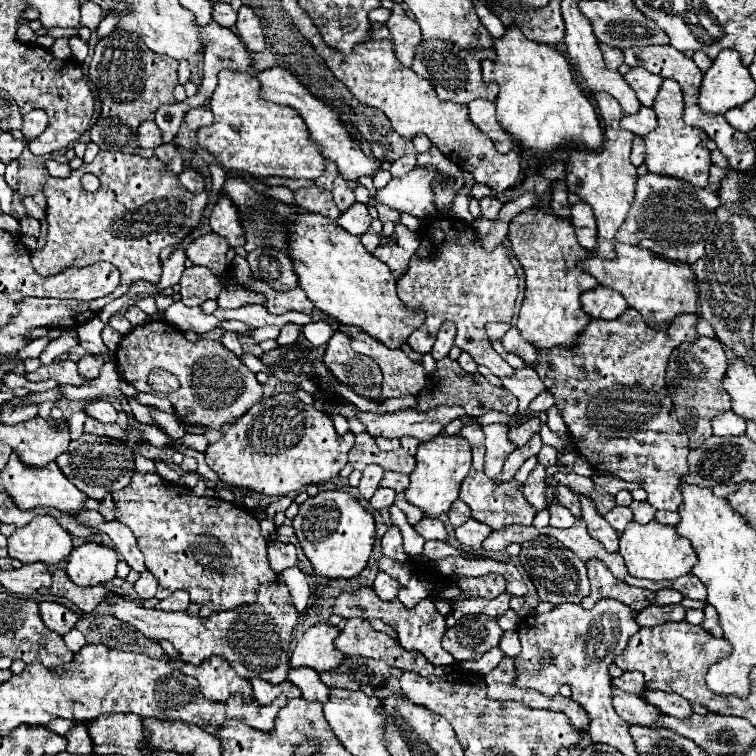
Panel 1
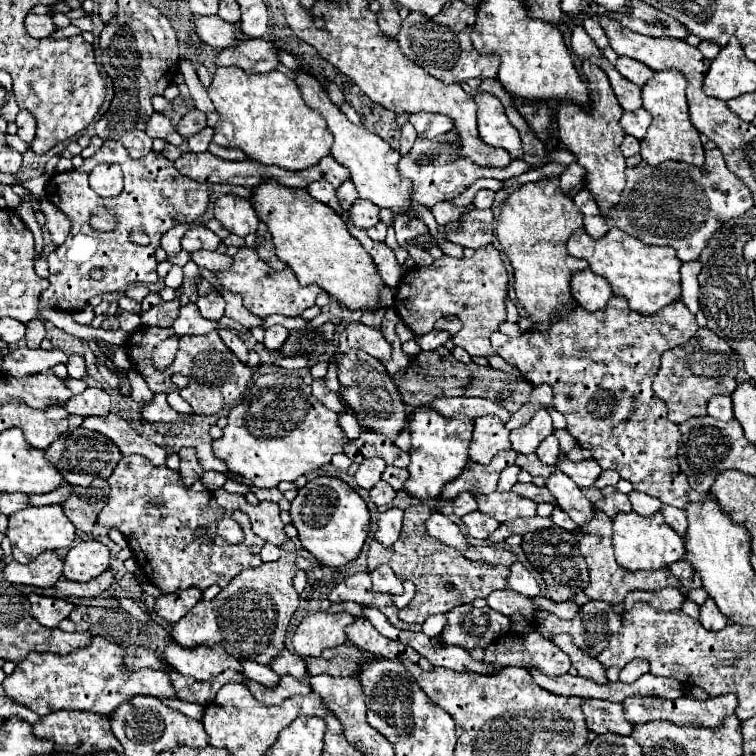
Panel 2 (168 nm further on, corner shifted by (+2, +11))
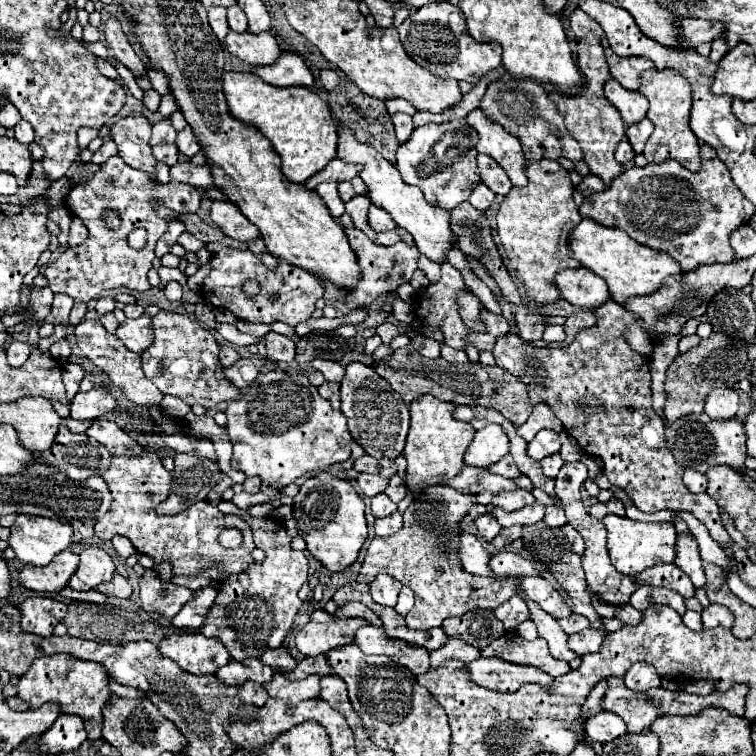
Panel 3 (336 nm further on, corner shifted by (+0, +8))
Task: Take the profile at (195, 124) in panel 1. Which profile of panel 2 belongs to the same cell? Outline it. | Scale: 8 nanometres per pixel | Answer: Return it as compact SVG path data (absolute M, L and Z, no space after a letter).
M189 110L177 124L177 132L187 140L207 126L207 116L199 110Z

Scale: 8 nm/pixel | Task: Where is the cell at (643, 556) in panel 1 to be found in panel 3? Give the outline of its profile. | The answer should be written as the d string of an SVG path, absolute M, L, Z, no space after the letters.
M607 515L603 519L607 527L607 549L609 557L615 565L615 569L623 575L637 575L657 563L673 563L677 557L677 531L675 525L665 521L665 523L643 523L643 521L633 521L629 517L617 517L617 515Z

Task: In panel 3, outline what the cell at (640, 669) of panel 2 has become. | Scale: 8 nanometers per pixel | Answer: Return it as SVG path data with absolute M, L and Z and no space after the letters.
M633 663L625 673L625 685L633 691L647 691L661 685L661 677L649 663Z

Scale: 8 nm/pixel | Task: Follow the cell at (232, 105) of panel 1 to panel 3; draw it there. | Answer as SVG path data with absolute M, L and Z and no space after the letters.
M225 73L223 77L223 93L227 99L229 113L239 119L245 125L251 125L259 129L273 145L277 155L283 161L283 173L289 181L295 183L305 183L311 175L321 171L333 157L337 149L337 127L333 121L333 115L327 107L325 101L317 93L313 93L309 87L275 87L263 83L257 75L253 73Z

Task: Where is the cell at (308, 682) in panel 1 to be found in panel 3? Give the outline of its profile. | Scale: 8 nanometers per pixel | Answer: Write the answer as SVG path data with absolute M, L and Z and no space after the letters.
M279 647L279 649L273 649L273 651L267 651L261 661L265 661L265 665L269 665L273 671L293 671L297 667L297 661L289 655L287 649Z

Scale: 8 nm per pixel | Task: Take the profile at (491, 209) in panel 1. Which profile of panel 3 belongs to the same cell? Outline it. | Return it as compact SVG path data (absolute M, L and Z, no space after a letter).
M479 183L479 185L473 189L473 193L471 193L471 197L469 197L469 203L471 203L475 209L479 209L479 211L487 211L487 209L491 207L493 199L495 199L495 193L493 193L489 187L485 187L485 183Z

